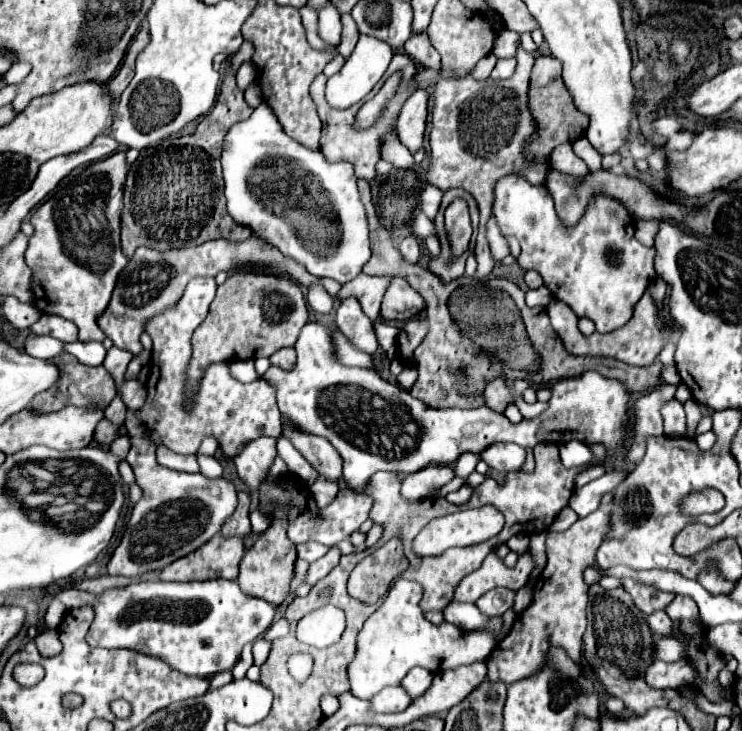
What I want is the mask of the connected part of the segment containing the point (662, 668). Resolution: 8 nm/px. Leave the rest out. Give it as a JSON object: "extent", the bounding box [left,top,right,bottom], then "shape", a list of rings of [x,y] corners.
{"extent":[646,660,696,688],"shape":[[[656,660],[646,674],[646,682],[654,688],[680,688],[680,686],[688,686],[694,682],[696,672],[694,666],[690,666],[688,660],[680,660],[680,662],[662,662]]]}

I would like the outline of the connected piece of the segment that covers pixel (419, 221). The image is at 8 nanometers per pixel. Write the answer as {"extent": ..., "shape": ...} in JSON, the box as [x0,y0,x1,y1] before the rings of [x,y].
{"extent":[412,213,436,237],"shape":[[[418,213],[412,218],[412,232],[420,237],[436,236],[436,226],[424,213]]]}

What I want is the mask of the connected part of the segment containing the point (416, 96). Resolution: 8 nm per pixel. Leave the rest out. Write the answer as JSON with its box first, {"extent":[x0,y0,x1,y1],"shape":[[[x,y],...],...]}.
{"extent":[396,88,428,152],"shape":[[[418,88],[404,104],[396,126],[400,142],[406,144],[410,152],[416,152],[418,148],[422,148],[426,118],[428,118],[428,90]]]}

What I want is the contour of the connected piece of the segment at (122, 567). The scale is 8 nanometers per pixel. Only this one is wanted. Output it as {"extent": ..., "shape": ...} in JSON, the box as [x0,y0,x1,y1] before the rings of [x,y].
{"extent":[108,438,238,576],"shape":[[[130,438],[132,448],[126,462],[132,466],[136,484],[144,490],[144,496],[134,506],[126,534],[108,562],[108,574],[112,576],[140,576],[190,554],[210,540],[210,536],[220,532],[222,524],[234,514],[238,504],[236,488],[228,478],[206,478],[204,474],[184,474],[164,468],[156,462],[156,446],[144,438]]]}

